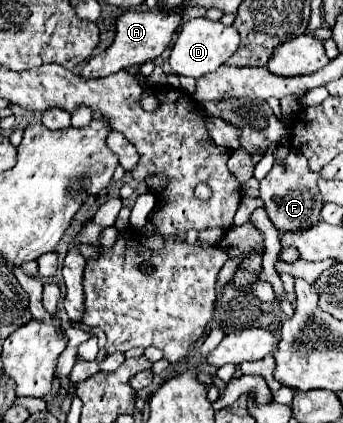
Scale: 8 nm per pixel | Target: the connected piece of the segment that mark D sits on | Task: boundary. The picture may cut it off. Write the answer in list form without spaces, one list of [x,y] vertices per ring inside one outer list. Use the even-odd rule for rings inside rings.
[[[204,17],[190,19],[184,23],[180,31],[168,63],[174,73],[198,79],[198,77],[204,77],[206,73],[216,71],[220,65],[224,65],[226,59],[238,49],[238,43],[240,43],[240,35],[234,27],[226,27],[220,21],[208,21]]]

